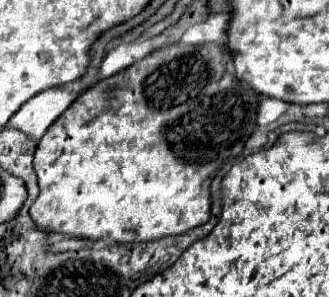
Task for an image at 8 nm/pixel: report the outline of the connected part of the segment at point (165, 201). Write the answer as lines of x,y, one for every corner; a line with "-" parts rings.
172,44
162,50
154,50
140,62
134,62
126,70
100,80
92,88
84,90
46,130
46,134
40,138
34,154
34,170
38,176
40,194
30,206
30,216
36,224
36,228
44,232
60,232
70,234
74,238
90,238
92,242
116,242
116,244
148,244
152,240
160,240
166,236
176,236
180,232
188,232
196,224
204,224
208,220
210,212
210,180
212,174
230,158
236,158
244,142
252,136
256,130
256,108
258,108
258,96
256,92
248,92
248,88
242,88
234,76
232,68
222,58
226,52
220,44
202,44
202,46
188,46
188,44

